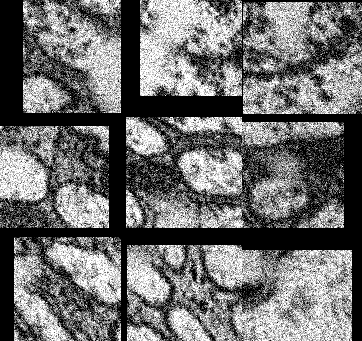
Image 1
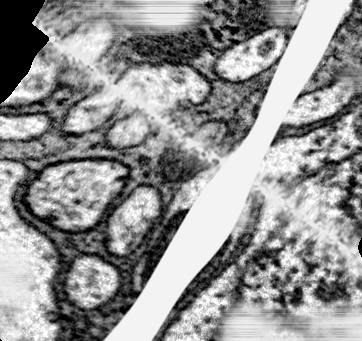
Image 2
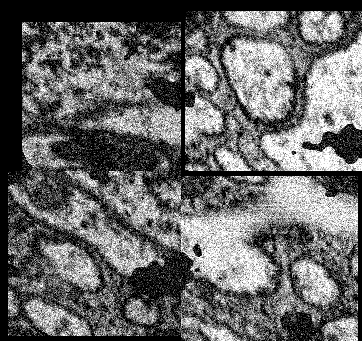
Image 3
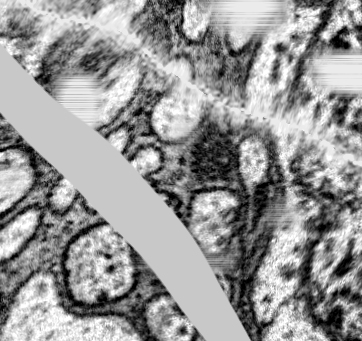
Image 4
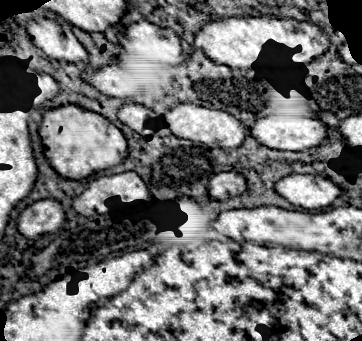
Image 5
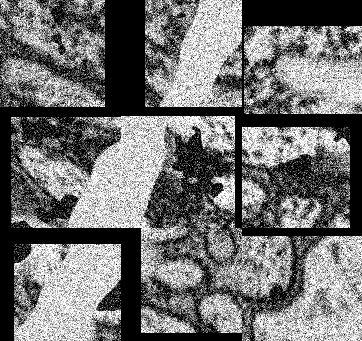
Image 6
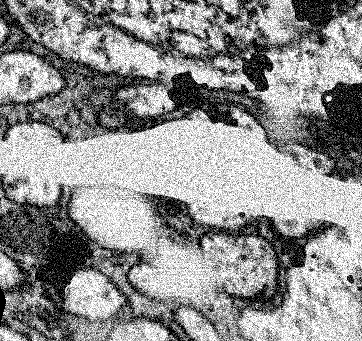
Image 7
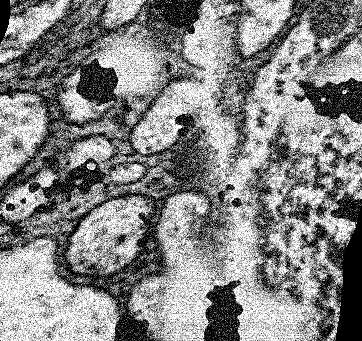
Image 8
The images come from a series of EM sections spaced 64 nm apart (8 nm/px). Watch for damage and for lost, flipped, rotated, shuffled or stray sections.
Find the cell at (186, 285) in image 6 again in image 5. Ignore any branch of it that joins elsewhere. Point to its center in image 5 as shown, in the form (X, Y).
(110, 79)

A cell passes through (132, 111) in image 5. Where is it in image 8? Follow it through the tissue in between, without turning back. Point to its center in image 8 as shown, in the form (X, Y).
(128, 173)

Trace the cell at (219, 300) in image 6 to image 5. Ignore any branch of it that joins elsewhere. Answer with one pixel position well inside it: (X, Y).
(58, 42)

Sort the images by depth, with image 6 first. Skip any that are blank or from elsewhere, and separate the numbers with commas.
6, 1, 7, 8, 4, 2, 3, 5

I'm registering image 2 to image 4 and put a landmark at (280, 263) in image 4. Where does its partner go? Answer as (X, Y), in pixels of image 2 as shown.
(202, 312)

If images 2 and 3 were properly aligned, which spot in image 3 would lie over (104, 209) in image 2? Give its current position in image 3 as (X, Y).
(256, 41)

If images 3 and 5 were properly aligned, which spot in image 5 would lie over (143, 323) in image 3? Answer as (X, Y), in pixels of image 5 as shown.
(227, 171)

